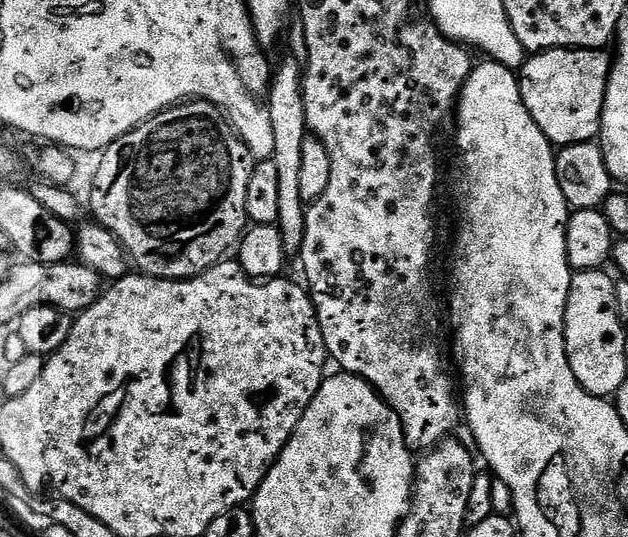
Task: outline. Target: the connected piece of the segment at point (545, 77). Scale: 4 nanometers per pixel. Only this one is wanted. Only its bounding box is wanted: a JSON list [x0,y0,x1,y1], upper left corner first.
[519,49,610,148]

